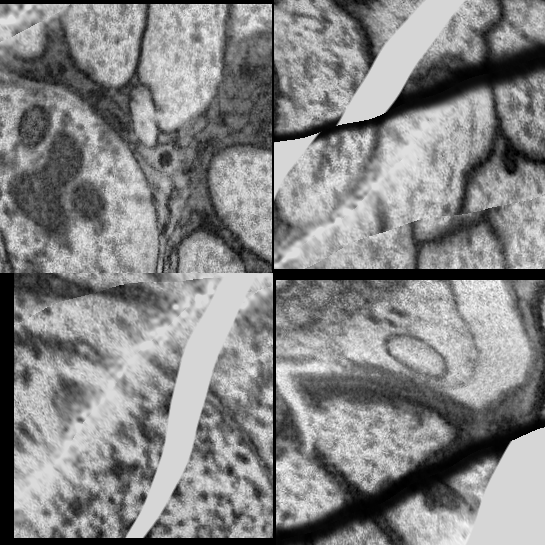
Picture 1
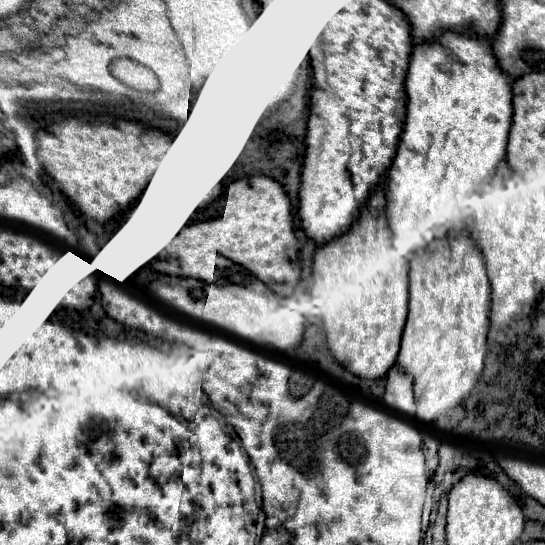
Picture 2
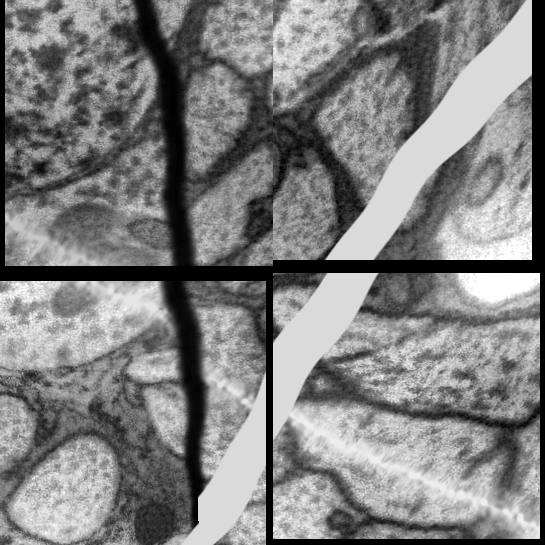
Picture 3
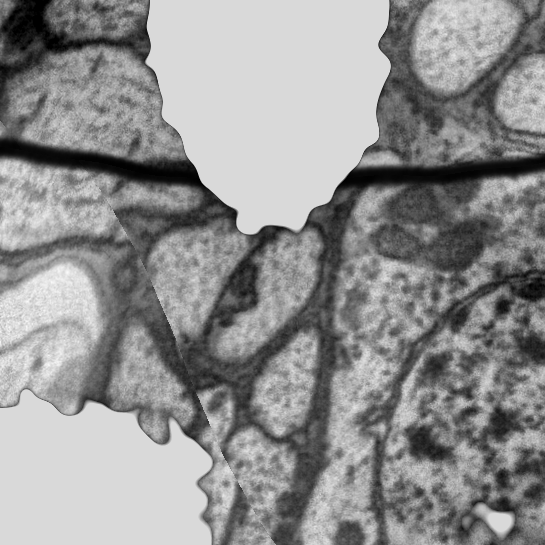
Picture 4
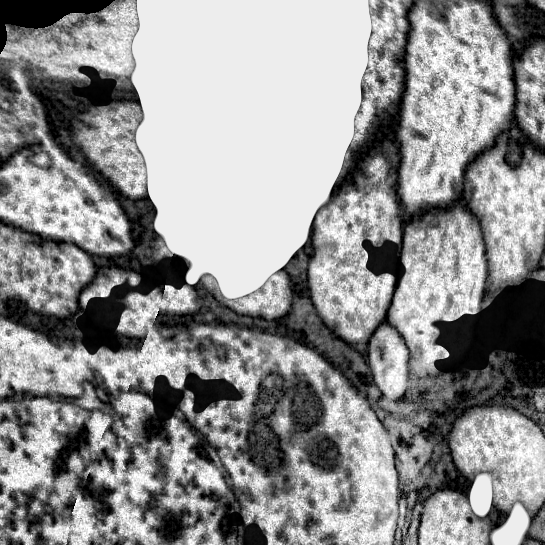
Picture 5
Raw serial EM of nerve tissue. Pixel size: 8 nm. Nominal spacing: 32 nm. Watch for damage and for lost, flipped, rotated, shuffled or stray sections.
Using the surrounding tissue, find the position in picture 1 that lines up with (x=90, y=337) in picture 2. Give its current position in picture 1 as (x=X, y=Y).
(x=31, y=291)

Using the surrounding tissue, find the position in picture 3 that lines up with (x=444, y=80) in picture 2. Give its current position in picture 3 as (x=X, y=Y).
(x=451, y=451)

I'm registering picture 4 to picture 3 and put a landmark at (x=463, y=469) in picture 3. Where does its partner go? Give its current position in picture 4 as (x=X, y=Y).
(x=44, y=107)

